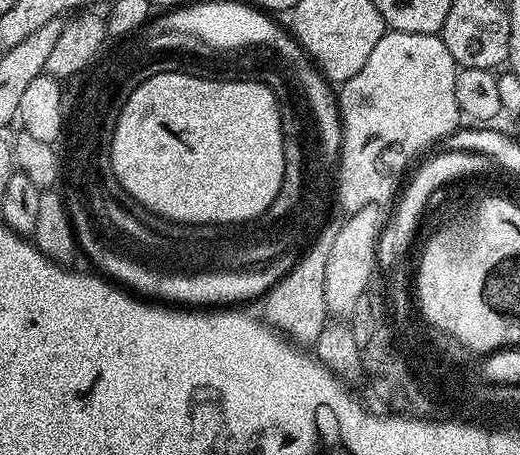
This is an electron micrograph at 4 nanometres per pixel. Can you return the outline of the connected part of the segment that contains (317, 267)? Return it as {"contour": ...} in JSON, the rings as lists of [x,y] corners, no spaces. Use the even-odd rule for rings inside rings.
{"contour":[[[325,244],[310,245],[290,270],[282,275],[274,283],[272,289],[264,295],[264,321],[278,331],[283,332],[284,337],[294,343],[316,343],[317,337],[321,335],[323,328],[327,324],[324,288],[325,277],[327,276],[328,250],[328,245]]]}

